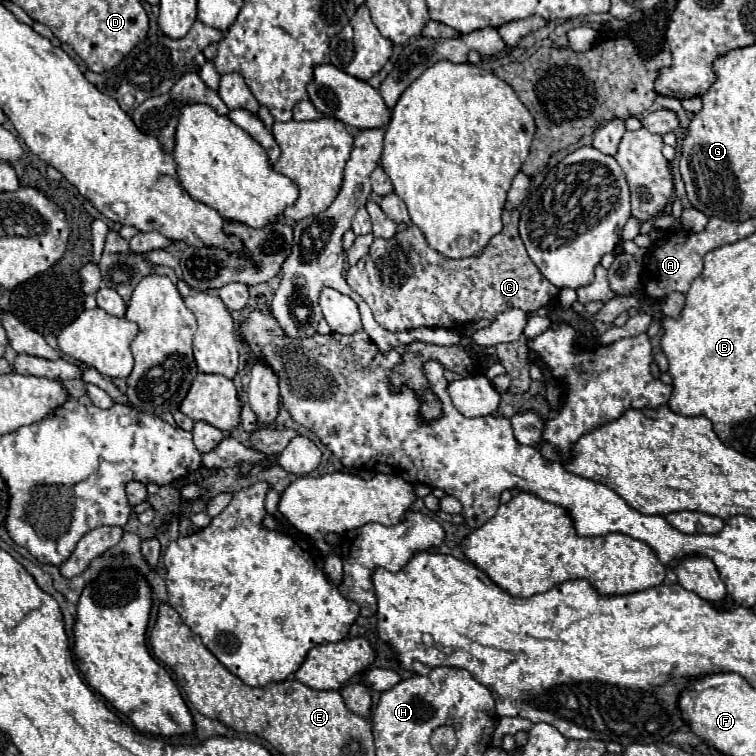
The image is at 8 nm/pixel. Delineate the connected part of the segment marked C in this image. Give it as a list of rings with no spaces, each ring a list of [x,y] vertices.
[[[504,210],[502,212],[502,232],[492,236],[488,246],[482,250],[480,256],[468,256],[460,260],[452,260],[442,256],[440,252],[432,250],[418,226],[410,226],[406,230],[400,230],[394,238],[374,238],[370,252],[350,270],[346,272],[348,286],[362,296],[362,300],[372,308],[372,314],[376,322],[390,330],[390,332],[404,332],[412,328],[452,328],[456,324],[464,324],[470,320],[492,320],[498,312],[504,312],[508,308],[520,308],[524,312],[538,310],[546,306],[556,294],[558,288],[552,286],[536,268],[536,264],[528,258],[526,248],[518,236],[518,210]]]

